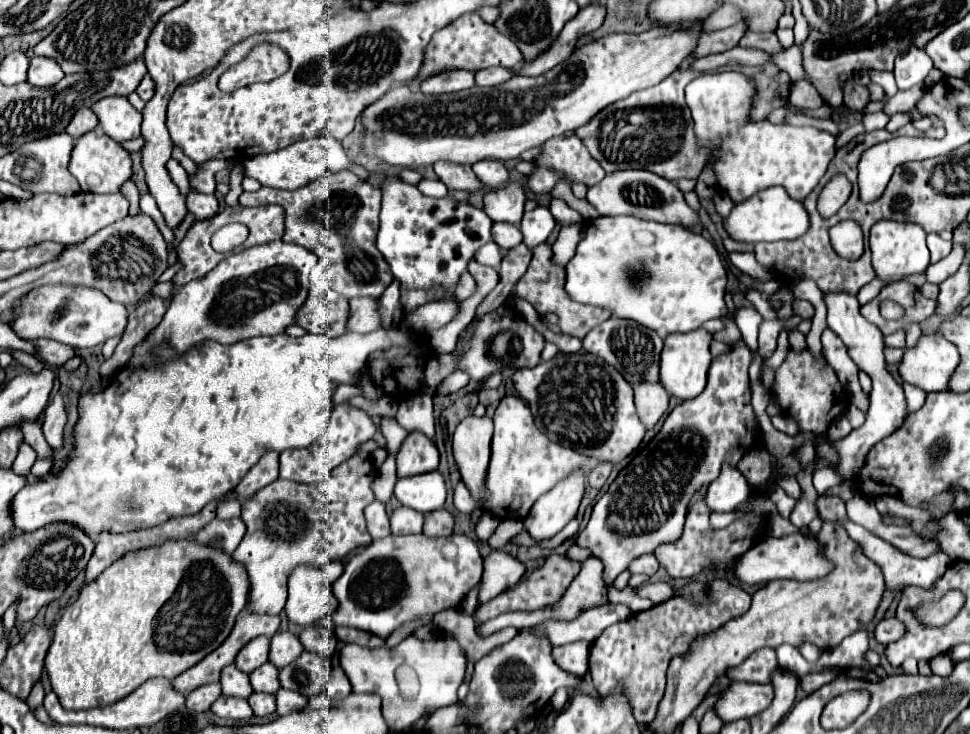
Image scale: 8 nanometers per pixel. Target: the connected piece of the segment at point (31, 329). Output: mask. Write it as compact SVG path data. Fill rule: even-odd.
M43 285L39 289L33 289L21 299L21 305L13 313L17 315L17 319L11 323L11 327L21 339L47 337L59 343L67 343L75 349L97 347L111 337L121 337L127 327L129 315L125 305L113 303L97 289L71 285Z

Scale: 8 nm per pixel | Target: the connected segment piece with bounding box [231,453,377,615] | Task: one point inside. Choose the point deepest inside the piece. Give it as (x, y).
(288, 523)

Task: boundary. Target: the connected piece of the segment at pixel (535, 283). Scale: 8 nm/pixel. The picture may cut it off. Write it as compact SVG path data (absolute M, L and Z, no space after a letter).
M547 243L539 245L533 249L533 259L531 265L527 269L527 273L519 279L519 283L515 285L515 293L525 297L539 315L545 313L555 313L559 317L559 327L565 335L573 335L577 339L583 339L587 331L591 331L593 327L597 327L599 323L603 323L605 319L609 319L611 315L607 313L607 309L599 309L593 305L579 305L575 301L571 301L571 297L567 297L565 289L563 289L563 277L565 277L565 269L551 265L551 247Z

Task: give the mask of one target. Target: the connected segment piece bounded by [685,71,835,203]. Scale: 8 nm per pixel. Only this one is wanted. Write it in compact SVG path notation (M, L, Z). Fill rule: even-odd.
M733 71L701 75L693 79L685 89L685 101L695 121L695 133L705 147L713 149L711 159L715 159L715 173L719 179L719 189L721 191L727 189L727 195L735 203L741 203L767 187L781 185L787 189L787 193L793 199L803 201L817 187L831 159L835 157L835 137L815 127L787 127L787 125L771 125L767 121L749 123L747 115L749 115L751 97L753 97L753 83L745 75L733 73Z

